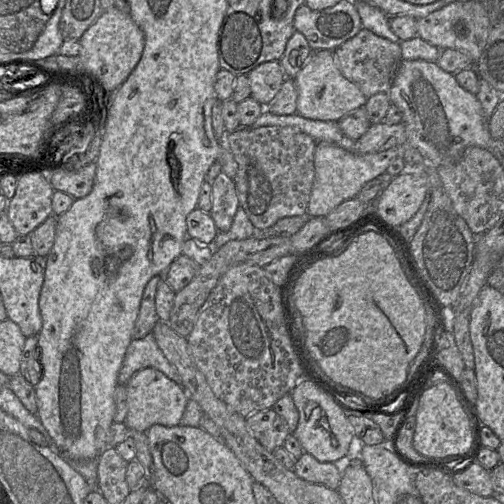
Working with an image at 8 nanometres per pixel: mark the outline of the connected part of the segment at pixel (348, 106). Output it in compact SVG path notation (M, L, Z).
M334 50L313 51L293 80L297 91L296 114L307 119L338 122L351 111L363 107L368 99L341 74Z

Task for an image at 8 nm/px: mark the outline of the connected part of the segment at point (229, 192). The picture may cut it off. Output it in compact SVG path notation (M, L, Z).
M221 172L211 184L212 206L210 216L219 233L227 232L239 207L233 179Z

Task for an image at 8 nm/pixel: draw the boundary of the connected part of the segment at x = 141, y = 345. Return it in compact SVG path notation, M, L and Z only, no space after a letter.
M152 333L133 339L129 344L118 374L118 385L126 385L132 376L144 368L154 368L172 381L182 385L179 373L164 356Z

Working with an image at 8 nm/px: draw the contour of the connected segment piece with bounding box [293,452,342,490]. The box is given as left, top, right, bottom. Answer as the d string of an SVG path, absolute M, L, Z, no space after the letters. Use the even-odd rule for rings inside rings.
M305 452L295 461L293 471L303 480L324 485L333 490L338 489L342 477L342 473L334 463L319 462Z

